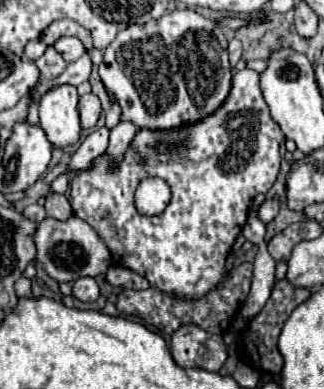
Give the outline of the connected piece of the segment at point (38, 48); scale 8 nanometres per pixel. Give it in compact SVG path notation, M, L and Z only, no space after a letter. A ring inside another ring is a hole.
M31 40L31 42L25 46L25 56L27 56L29 60L37 60L37 58L45 52L45 48L47 48L47 44L43 44L41 40Z

